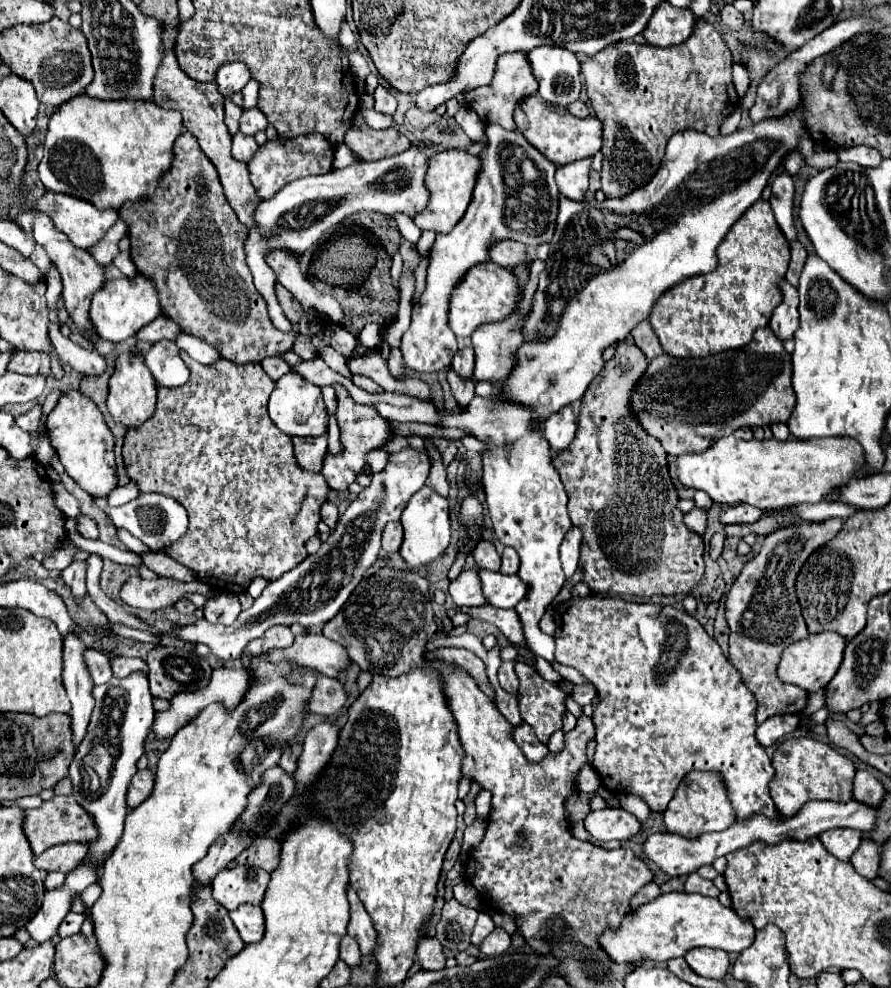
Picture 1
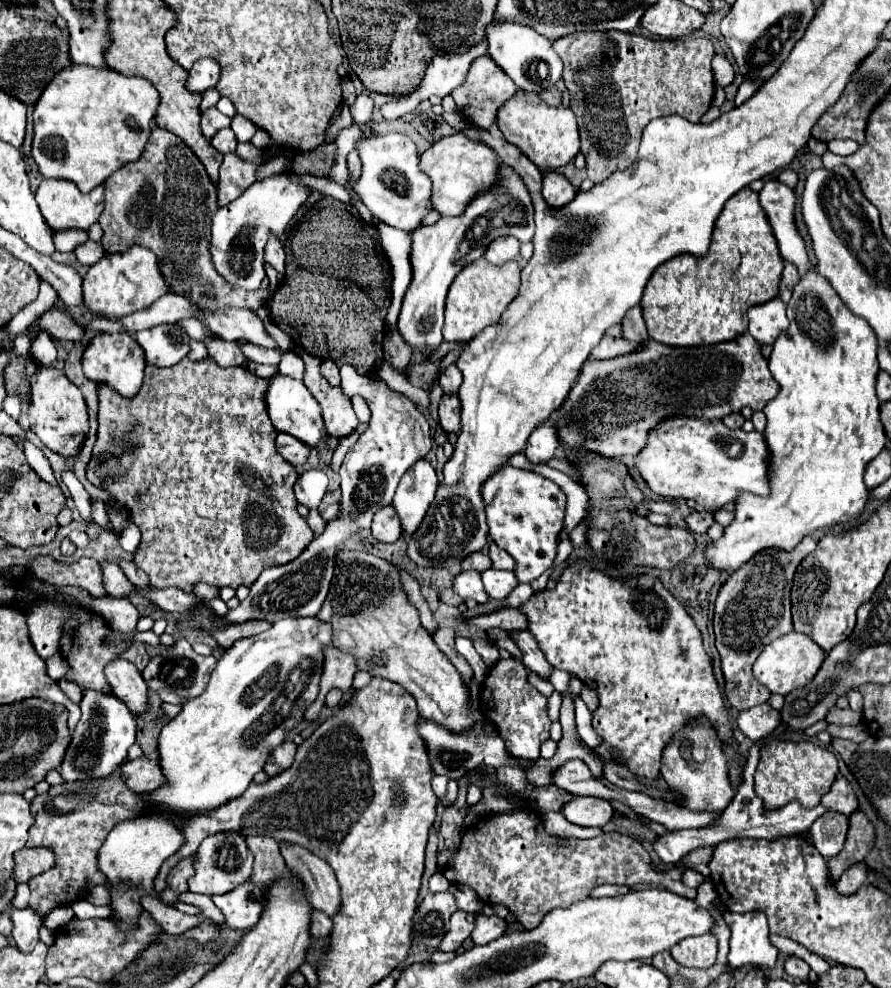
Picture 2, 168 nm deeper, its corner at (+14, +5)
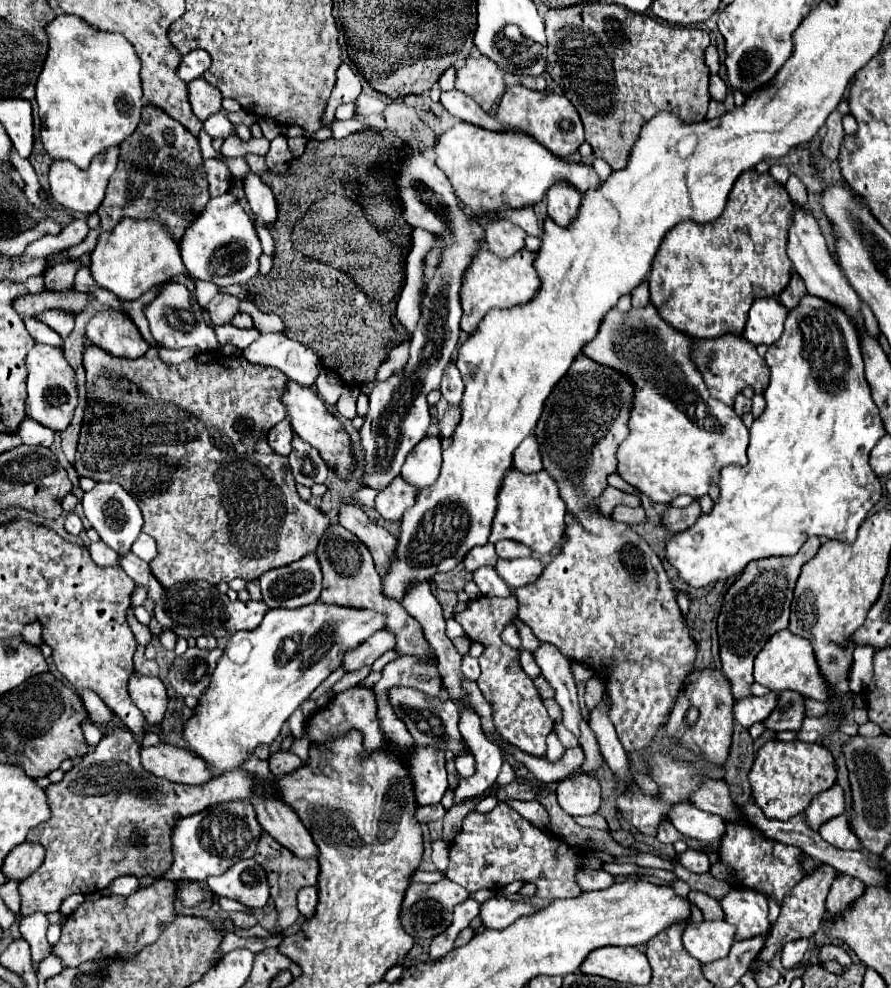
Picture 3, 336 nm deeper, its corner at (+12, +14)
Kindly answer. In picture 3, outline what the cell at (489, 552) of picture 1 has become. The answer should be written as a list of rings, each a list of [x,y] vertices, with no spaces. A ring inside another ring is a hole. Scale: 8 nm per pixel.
[[[487,543],[483,547],[475,547],[471,549],[471,553],[467,553],[467,557],[463,559],[463,565],[467,571],[473,571],[481,565],[495,565],[497,563],[497,553],[495,553],[495,545]]]

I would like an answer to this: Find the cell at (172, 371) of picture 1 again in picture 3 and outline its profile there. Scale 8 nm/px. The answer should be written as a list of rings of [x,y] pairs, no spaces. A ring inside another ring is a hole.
[[[167,283],[165,289],[159,293],[159,297],[153,303],[149,303],[143,313],[149,321],[153,339],[157,341],[157,345],[161,345],[165,349],[181,349],[181,347],[193,347],[199,351],[217,351],[219,349],[219,341],[215,339],[213,329],[209,325],[205,325],[199,307],[195,307],[191,303],[191,293],[185,285]]]

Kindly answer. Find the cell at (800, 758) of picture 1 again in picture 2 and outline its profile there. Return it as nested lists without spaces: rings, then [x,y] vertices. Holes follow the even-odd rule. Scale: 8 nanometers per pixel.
[[[775,740],[761,750],[761,762],[755,772],[755,794],[763,800],[765,810],[777,810],[791,800],[797,800],[803,808],[813,808],[829,792],[837,778],[837,758],[827,748],[811,742],[781,742]]]

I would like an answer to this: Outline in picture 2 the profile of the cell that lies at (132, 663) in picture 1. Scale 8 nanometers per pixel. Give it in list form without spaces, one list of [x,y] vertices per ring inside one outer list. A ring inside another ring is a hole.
[[[117,658],[105,668],[105,676],[109,684],[113,686],[113,694],[129,706],[129,710],[139,716],[147,710],[149,704],[149,688],[141,676],[141,672],[135,668],[133,662],[125,658]]]

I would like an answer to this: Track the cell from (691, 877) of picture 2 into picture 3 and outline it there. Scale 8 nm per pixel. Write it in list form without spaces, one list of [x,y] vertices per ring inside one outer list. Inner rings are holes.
[[[687,849],[685,853],[677,855],[677,861],[679,861],[685,869],[689,869],[691,873],[707,873],[709,867],[711,867],[707,855],[703,855],[703,853],[699,853],[699,851],[693,851],[693,849]]]

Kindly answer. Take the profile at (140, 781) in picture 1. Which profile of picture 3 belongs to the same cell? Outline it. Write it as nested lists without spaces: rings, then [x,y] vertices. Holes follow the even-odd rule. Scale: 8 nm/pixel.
[[[167,743],[143,747],[141,763],[143,767],[147,767],[147,773],[173,783],[199,785],[213,777],[211,773],[207,773],[207,765],[197,755],[183,747],[173,747]]]

